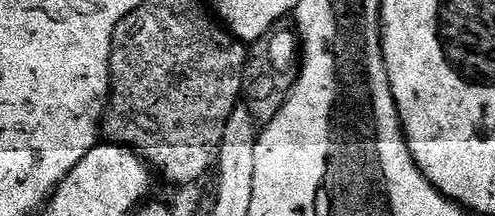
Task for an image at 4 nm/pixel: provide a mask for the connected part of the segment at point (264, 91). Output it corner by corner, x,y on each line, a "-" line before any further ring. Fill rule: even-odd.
277,27
248,48
242,104
250,110
250,114
260,126
270,123
278,114
278,110
282,110
282,106
288,101
288,95
292,92
292,87
296,84
298,53
301,51
302,44
293,29
291,32
284,27

